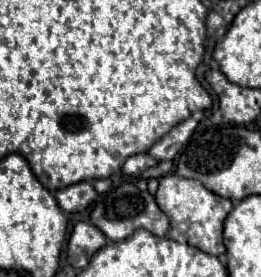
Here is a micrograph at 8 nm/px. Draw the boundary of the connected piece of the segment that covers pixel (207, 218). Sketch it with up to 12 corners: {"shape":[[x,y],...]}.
{"shape":[[160,177],[170,239],[216,257],[234,207],[196,179]]}

